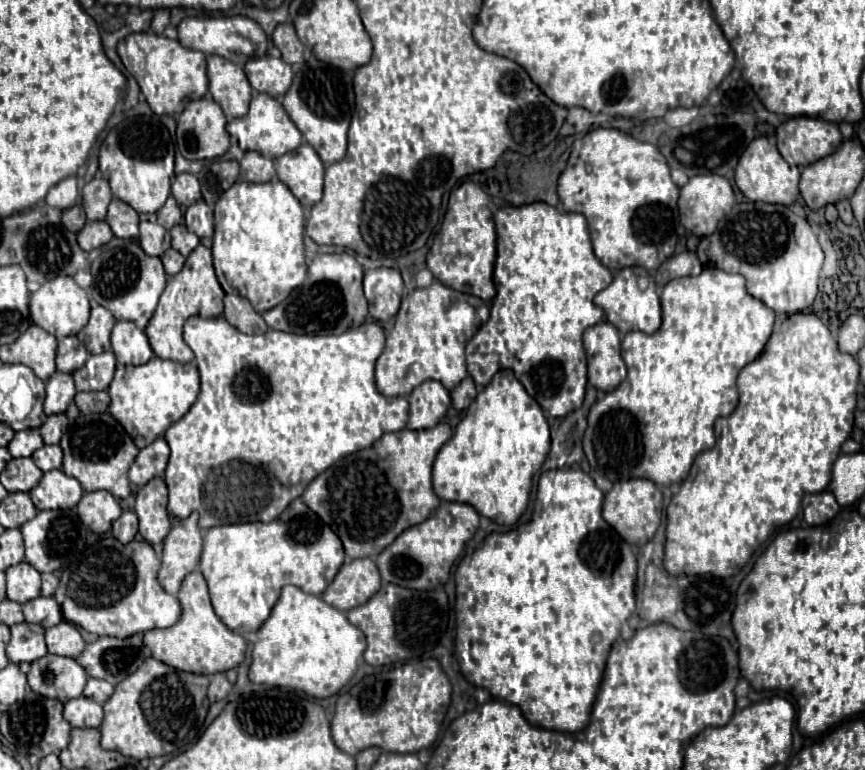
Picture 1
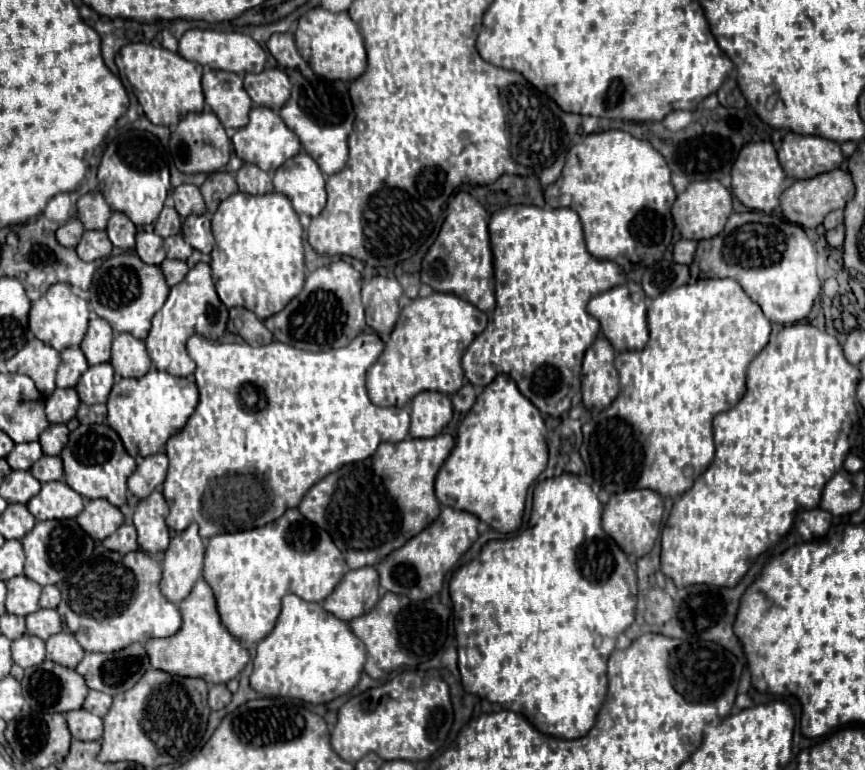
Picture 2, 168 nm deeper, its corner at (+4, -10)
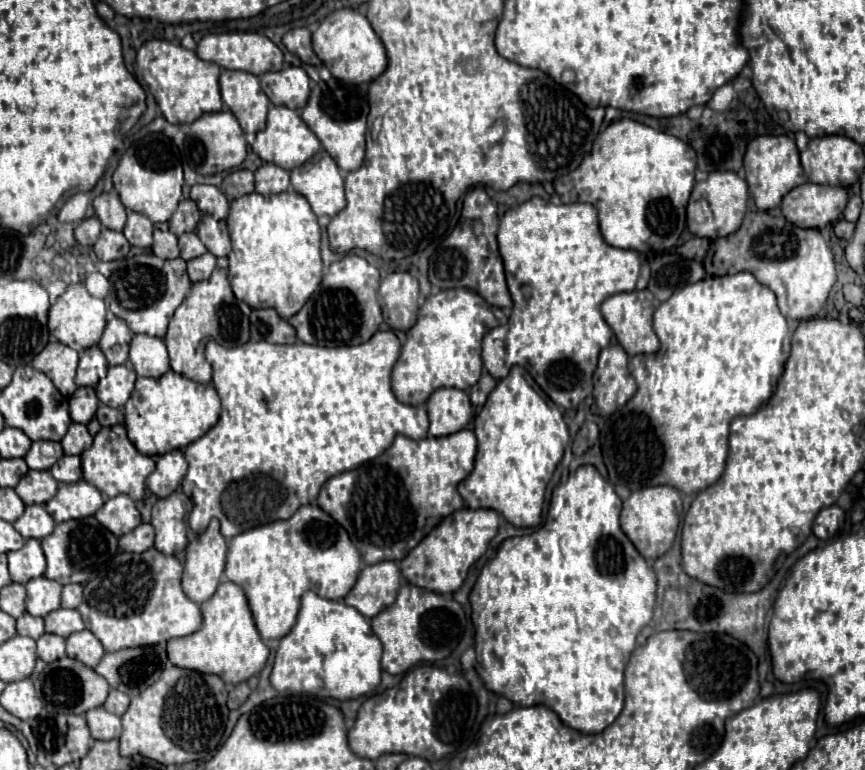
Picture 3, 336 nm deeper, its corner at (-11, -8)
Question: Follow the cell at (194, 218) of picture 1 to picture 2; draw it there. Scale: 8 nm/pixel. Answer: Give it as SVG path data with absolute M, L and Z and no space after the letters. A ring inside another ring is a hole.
M191 214L185 222L183 222L183 238L199 252L203 254L211 254L213 250L213 234L211 234L211 222L209 216L201 214Z

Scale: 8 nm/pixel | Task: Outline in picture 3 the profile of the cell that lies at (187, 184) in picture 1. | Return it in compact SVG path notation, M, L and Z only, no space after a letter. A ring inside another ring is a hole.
M196 184L196 186L192 186L190 198L198 204L202 214L210 214L216 220L224 220L228 216L228 208L230 208L228 200L216 186Z

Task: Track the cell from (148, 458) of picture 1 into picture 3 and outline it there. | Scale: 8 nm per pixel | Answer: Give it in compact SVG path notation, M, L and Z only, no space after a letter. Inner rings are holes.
M172 450L158 458L156 470L148 476L146 486L152 494L156 494L158 498L164 498L182 484L186 470L188 470L188 464L184 460L184 454L180 450Z

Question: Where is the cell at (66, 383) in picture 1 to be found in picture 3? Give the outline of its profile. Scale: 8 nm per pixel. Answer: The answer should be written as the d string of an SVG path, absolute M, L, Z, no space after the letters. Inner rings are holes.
M78 388L70 396L70 418L80 424L88 424L98 410L98 396L94 388Z

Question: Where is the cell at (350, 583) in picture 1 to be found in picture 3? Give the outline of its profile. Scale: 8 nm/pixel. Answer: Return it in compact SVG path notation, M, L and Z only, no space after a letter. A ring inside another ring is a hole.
M380 562L364 566L354 588L346 594L344 602L352 604L362 616L372 618L388 608L400 588L400 570L396 562Z

